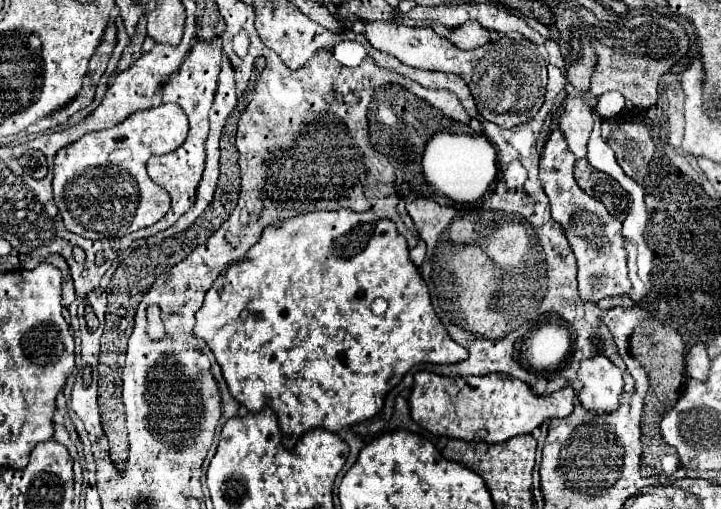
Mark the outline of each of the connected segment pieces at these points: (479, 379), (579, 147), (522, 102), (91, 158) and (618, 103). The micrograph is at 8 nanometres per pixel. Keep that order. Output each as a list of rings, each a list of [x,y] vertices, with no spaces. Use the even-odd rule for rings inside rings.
[[[421,370],[415,374],[415,386],[409,396],[409,406],[411,406],[411,418],[425,428],[427,432],[435,436],[447,436],[447,438],[461,438],[461,440],[475,440],[475,442],[503,442],[519,434],[531,434],[537,426],[541,426],[549,418],[565,418],[573,412],[573,398],[575,392],[571,386],[557,390],[549,396],[535,396],[531,388],[509,376],[509,374],[487,374],[487,376],[467,376],[467,378],[447,378],[447,376],[437,376],[433,372]],[[455,382],[459,386],[457,396],[449,396],[445,388]]]
[[[567,92],[563,100],[563,114],[559,116],[559,132],[563,134],[575,158],[587,154],[587,140],[593,130],[593,110],[577,96]]]
[[[363,22],[361,34],[375,50],[391,54],[407,66],[459,74],[471,88],[479,114],[501,128],[513,128],[531,120],[543,104],[547,62],[539,54],[537,46],[525,38],[501,38],[485,44],[483,48],[465,52],[453,46],[449,40],[437,36],[431,28],[409,28],[397,26],[395,22]]]
[[[161,104],[151,110],[143,110],[135,116],[129,116],[129,120],[117,124],[115,128],[85,134],[77,142],[61,148],[55,156],[53,192],[55,192],[55,204],[63,216],[65,228],[83,238],[99,240],[99,238],[121,238],[135,230],[141,230],[159,222],[167,214],[171,198],[161,186],[157,186],[147,176],[145,166],[151,156],[177,150],[185,142],[185,138],[187,138],[185,112],[177,104]]]
[[[607,92],[603,96],[597,98],[597,106],[595,106],[595,112],[603,118],[603,120],[611,120],[615,118],[625,106],[625,98],[617,92]]]

